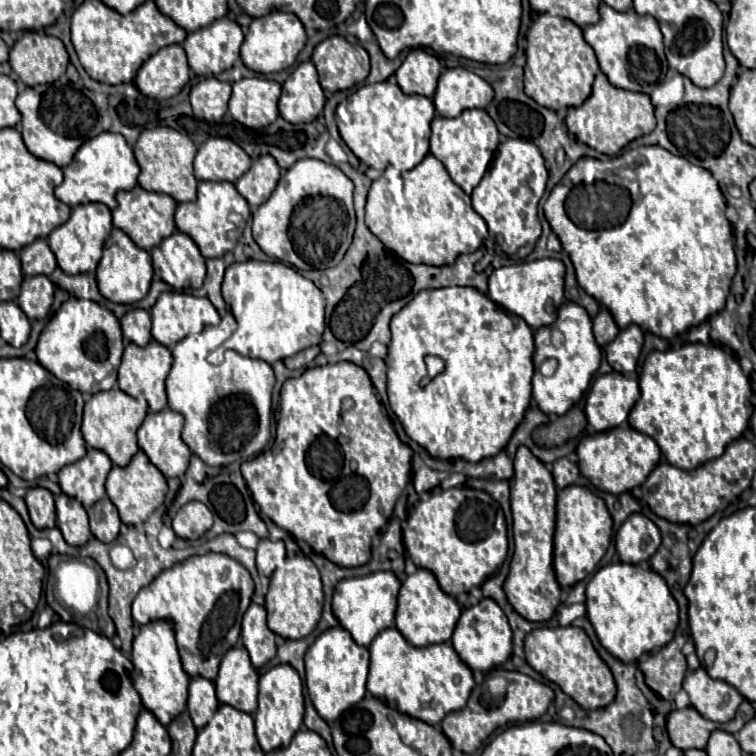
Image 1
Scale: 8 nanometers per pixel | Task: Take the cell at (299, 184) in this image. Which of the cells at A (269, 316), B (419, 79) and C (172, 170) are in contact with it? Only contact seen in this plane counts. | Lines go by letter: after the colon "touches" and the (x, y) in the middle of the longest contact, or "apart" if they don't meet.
A: touches (285, 263)
B: apart
C: apart

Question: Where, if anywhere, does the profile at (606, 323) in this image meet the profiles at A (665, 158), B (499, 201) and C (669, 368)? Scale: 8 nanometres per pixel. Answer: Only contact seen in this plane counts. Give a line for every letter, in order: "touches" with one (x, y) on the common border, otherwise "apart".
A: touches (612, 315)
B: apart
C: apart

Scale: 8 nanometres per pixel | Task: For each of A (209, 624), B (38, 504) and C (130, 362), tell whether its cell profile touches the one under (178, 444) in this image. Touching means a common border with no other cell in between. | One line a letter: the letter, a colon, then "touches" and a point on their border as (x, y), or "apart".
A: apart
B: apart
C: touches (157, 410)

